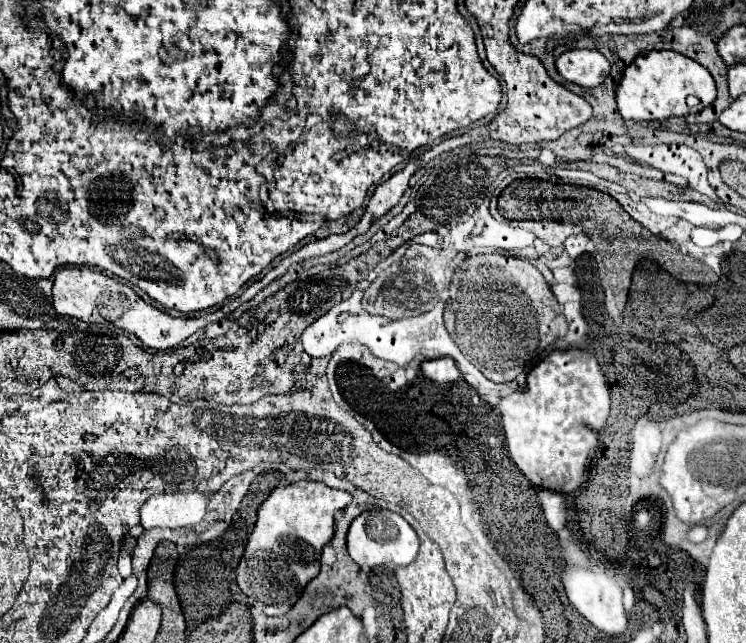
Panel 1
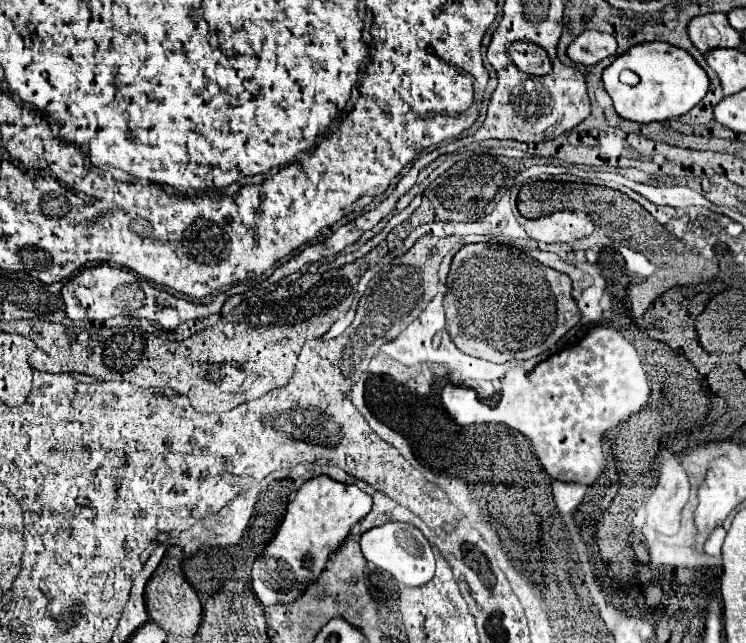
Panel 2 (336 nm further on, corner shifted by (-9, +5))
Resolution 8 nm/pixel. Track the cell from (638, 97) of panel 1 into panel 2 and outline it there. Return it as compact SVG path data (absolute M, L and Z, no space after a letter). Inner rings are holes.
M639 43L631 47L627 53L619 55L605 71L603 71L603 85L605 91L613 99L615 111L629 121L637 123L653 123L653 121L667 121L685 115L691 111L709 91L709 77L697 61L679 47L669 43ZM623 69L635 71L641 81L631 87L619 81L619 73Z

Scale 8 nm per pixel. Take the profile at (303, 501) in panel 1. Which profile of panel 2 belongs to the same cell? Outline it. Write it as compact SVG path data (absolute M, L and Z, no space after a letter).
M325 475L313 477L309 479L295 495L293 501L287 503L287 511L283 515L283 521L279 525L279 529L275 531L273 539L267 543L267 547L263 549L263 553L255 559L253 563L253 571L251 571L251 587L253 593L257 595L257 599L261 601L261 605L269 607L269 605L287 605L293 603L295 599L299 599L305 591L305 587L315 581L321 571L325 569L327 557L331 551L335 551L341 541L349 535L349 529L363 519L367 513L371 511L371 495L363 493L361 489L357 489L355 485L345 485L345 483L337 483Z

